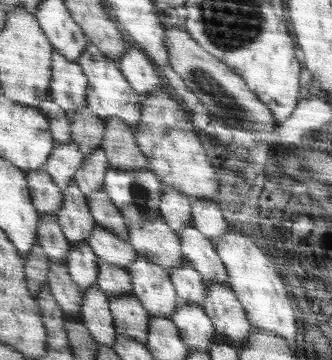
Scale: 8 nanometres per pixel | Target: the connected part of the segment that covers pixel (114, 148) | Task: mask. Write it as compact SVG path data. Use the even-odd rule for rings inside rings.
M116 117L106 122L103 146L109 156L111 167L122 171L149 169L150 160L140 151L132 127Z

